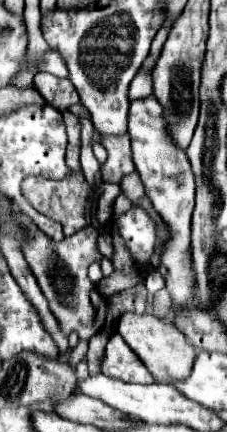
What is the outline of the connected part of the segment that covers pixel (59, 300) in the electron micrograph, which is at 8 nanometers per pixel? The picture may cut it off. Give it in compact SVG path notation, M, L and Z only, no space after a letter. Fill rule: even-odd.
M21 211L17 215L19 215L19 221L27 227L27 241L23 245L25 259L31 267L33 275L37 277L37 283L39 283L45 299L49 301L51 313L59 321L59 327L63 329L63 333L71 335L75 331L79 335L79 339L89 341L95 333L101 331L105 317L107 317L107 303L95 291L95 285L91 281L89 281L89 289L87 289L87 269L91 263L101 261L101 257L103 257L97 249L97 237L99 237L97 229L89 225L87 229L81 229L75 235L65 237L63 241L55 243L43 231L39 231L37 225L33 225Z

